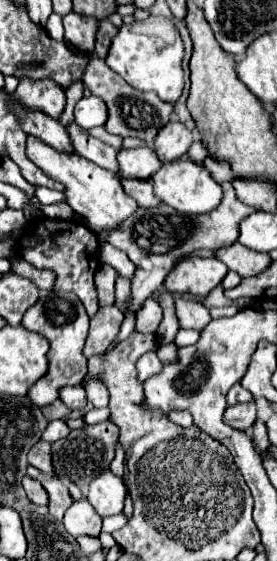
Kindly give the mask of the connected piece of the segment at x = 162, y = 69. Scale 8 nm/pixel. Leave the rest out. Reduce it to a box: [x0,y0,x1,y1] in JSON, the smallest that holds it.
[107,16,185,102]

